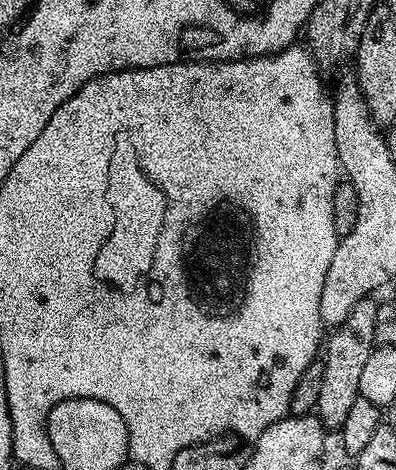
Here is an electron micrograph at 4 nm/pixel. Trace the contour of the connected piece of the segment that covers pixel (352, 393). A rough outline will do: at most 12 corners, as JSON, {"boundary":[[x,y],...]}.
{"boundary":[[375,300],[327,334],[315,416],[338,431],[376,345]]}

